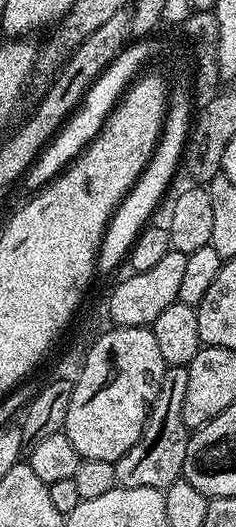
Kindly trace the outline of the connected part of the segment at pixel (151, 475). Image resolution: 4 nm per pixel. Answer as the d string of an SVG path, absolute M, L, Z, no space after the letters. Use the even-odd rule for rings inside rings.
M166 366L165 375L161 378L161 394L158 395L157 402L152 404L141 442L135 454L128 460L130 463L126 465L125 471L123 467L123 479L126 484L165 489L182 478L185 460L189 458L187 445L191 434L190 428L185 426L181 412L186 385L186 368Z

